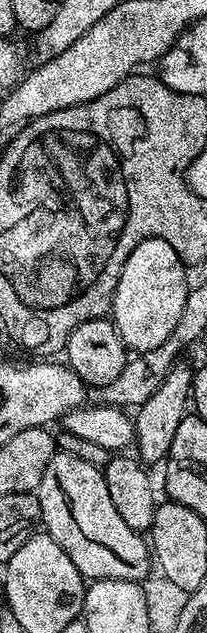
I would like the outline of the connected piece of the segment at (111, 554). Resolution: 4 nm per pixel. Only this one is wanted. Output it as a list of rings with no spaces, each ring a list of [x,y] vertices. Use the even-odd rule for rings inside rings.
[[[59,451],[51,463],[47,463],[47,471],[43,471],[36,495],[44,532],[55,539],[55,543],[59,543],[67,555],[71,555],[71,563],[75,563],[82,577],[93,581],[123,579],[144,582],[149,565],[151,569],[150,542],[127,527],[127,523],[123,523],[123,515],[115,511],[115,503],[111,503],[102,470],[84,459],[75,459],[75,455]]]

